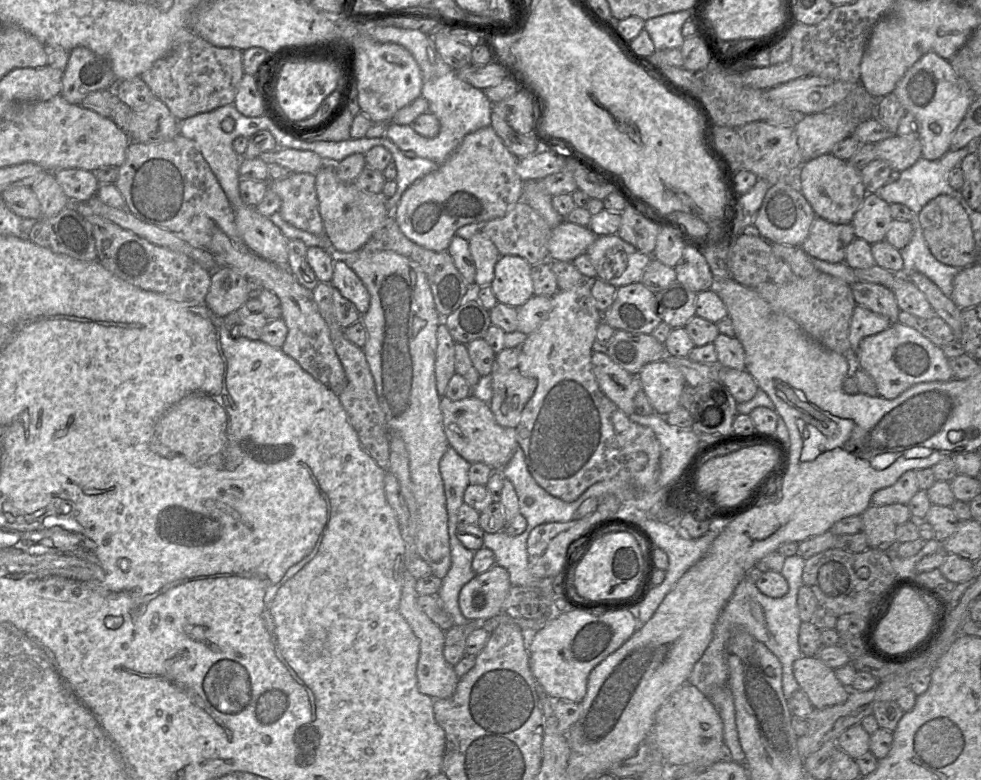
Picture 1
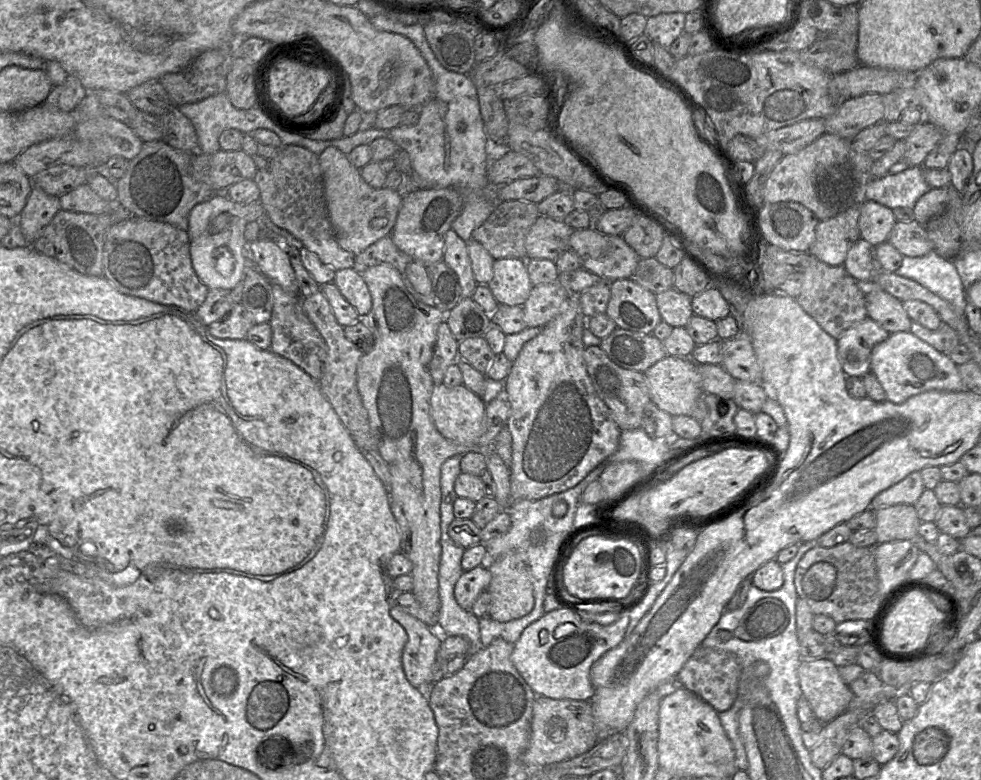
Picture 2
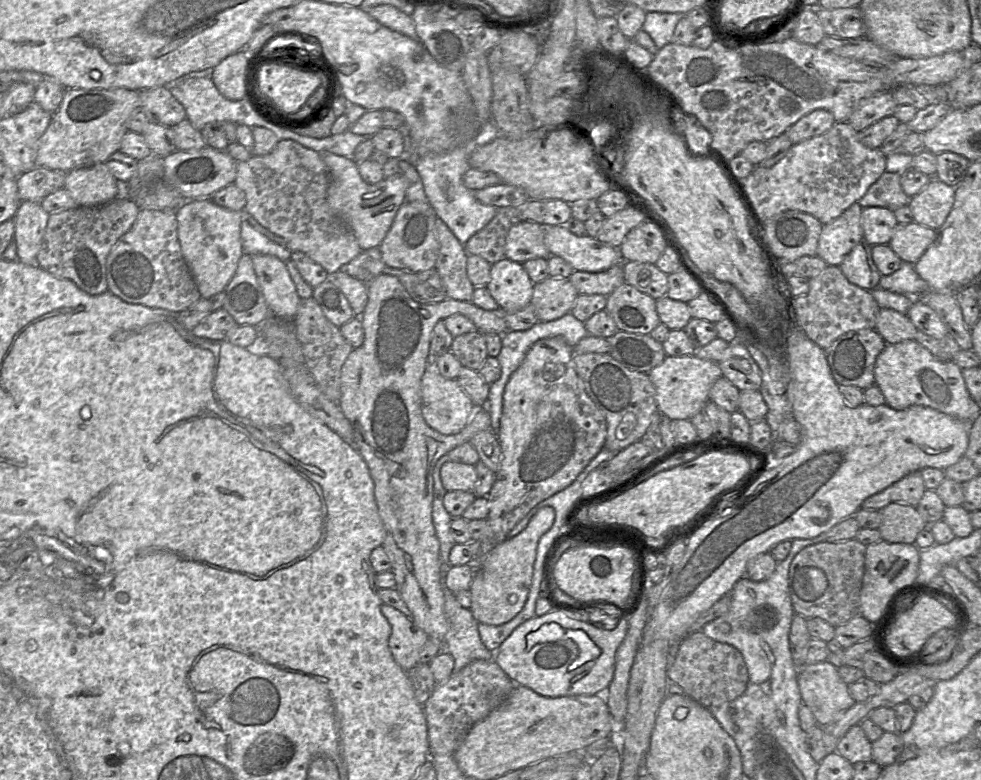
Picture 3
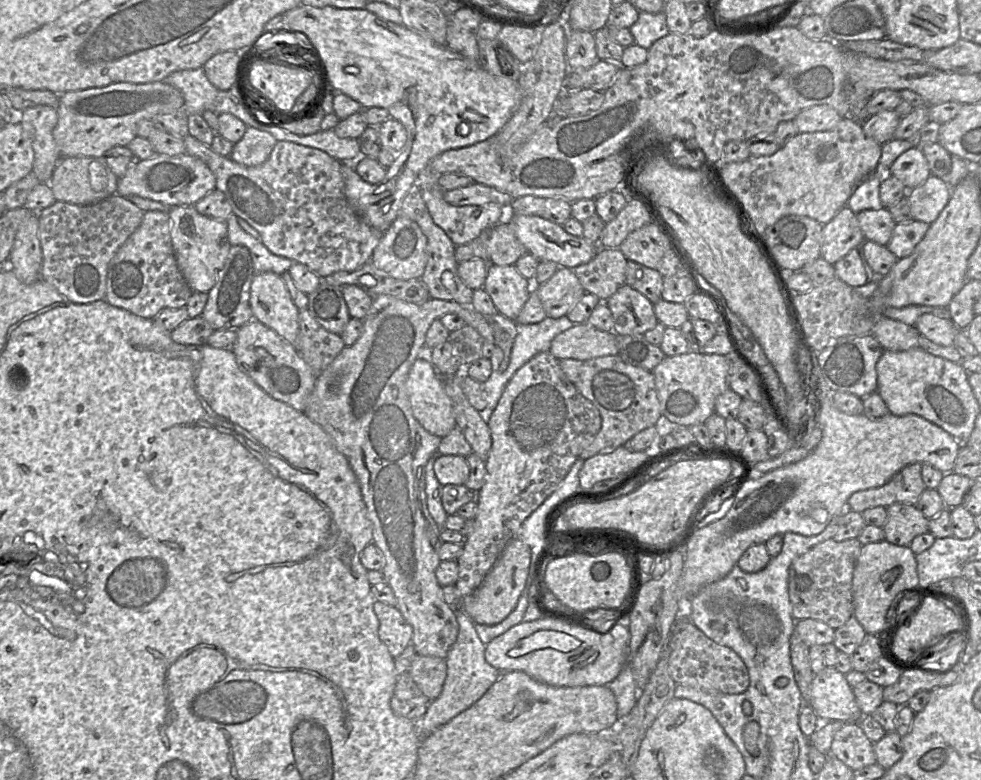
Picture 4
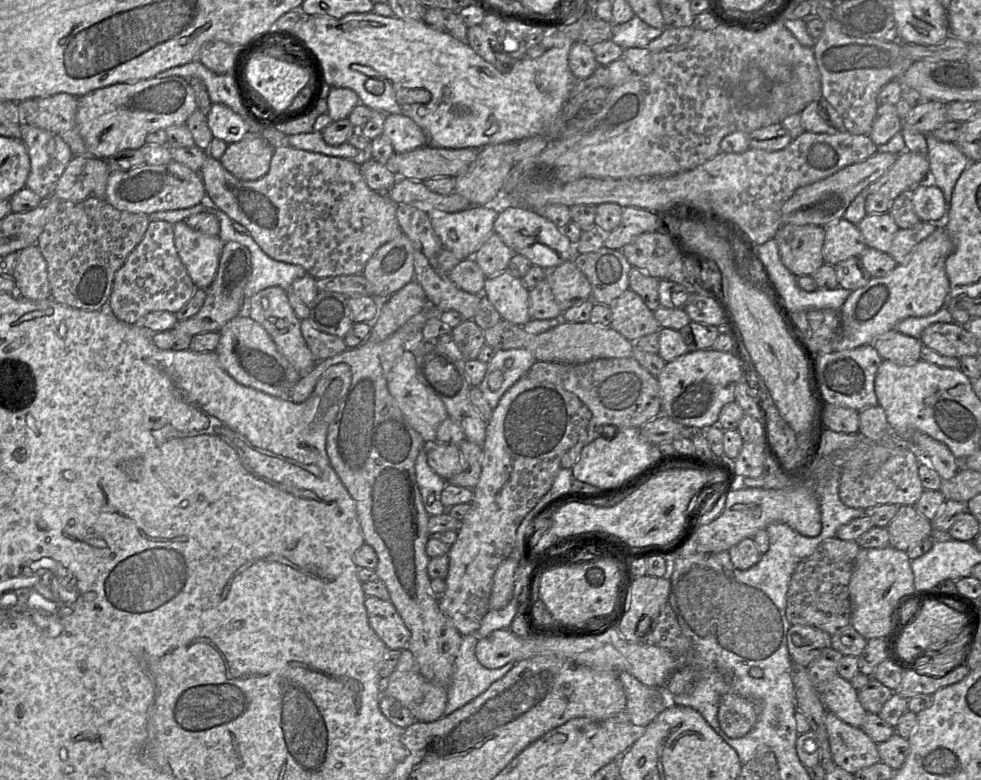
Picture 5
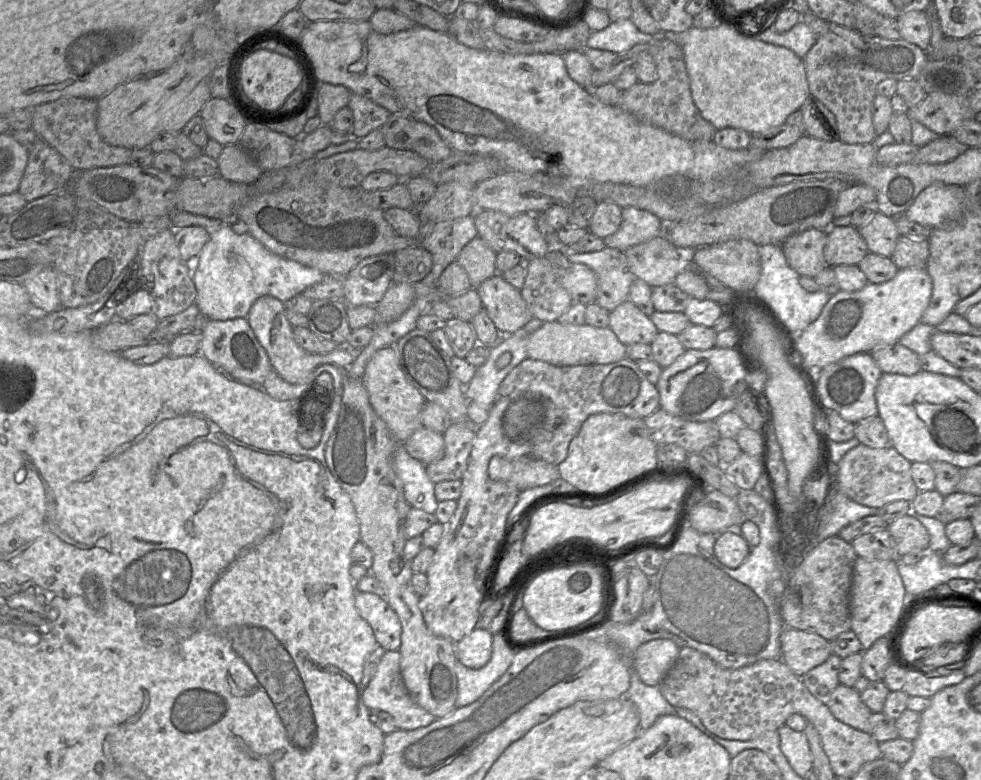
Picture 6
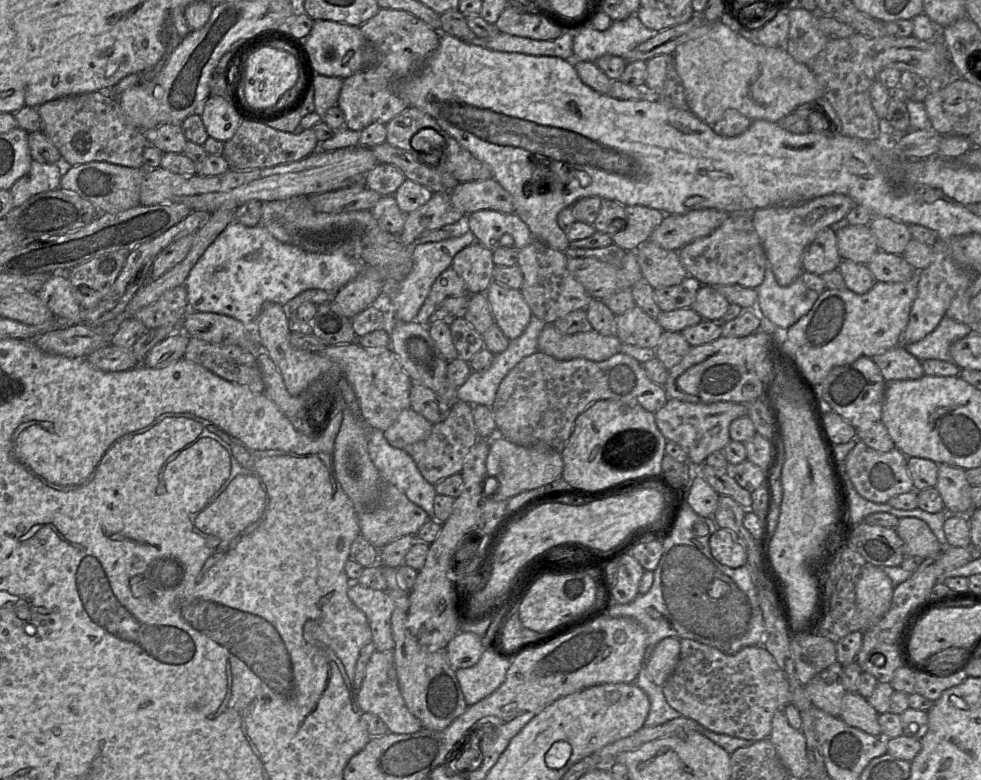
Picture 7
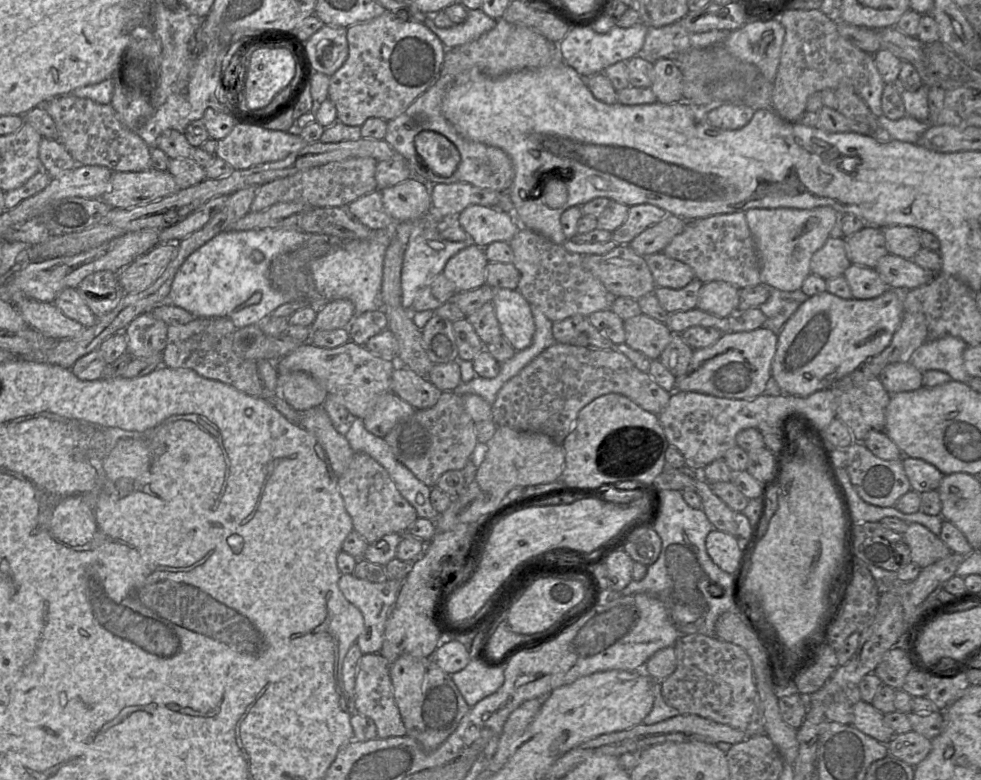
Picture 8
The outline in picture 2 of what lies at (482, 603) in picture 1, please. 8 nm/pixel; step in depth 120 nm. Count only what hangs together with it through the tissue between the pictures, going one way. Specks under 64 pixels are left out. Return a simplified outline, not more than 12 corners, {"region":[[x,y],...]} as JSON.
{"region":[[488,568],[464,571],[454,587],[457,603],[470,611],[491,581]]}

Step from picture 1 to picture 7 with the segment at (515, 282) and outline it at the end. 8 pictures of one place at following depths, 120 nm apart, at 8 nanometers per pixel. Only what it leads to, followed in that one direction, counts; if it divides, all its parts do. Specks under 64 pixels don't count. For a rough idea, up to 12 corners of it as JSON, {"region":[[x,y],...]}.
{"region":[[493,280],[485,295],[510,340],[533,316],[520,289]]}

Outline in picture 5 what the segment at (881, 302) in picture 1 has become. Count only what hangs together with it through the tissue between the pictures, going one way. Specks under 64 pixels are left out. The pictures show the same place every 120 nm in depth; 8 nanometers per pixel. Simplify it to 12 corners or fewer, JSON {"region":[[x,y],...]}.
{"region":[[892,329],[872,343],[882,360],[912,366],[922,342]]}

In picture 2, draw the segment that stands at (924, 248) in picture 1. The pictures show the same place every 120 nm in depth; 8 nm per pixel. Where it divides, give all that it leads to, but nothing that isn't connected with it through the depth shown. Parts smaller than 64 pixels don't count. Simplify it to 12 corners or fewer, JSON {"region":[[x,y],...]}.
{"region":[[934,250],[903,256],[894,273],[964,314],[965,287],[953,260]]}

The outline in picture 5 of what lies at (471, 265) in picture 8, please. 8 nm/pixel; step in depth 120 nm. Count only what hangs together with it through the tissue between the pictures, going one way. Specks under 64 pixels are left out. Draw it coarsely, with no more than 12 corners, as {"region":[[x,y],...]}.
{"region":[[492,232],[473,255],[486,277],[507,270],[514,252]]}

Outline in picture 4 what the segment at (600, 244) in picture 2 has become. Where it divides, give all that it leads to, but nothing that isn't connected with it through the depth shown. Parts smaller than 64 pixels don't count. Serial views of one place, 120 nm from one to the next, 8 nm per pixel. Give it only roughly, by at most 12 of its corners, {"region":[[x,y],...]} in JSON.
{"region":[[507,214],[527,253],[574,269],[599,250],[539,216]]}

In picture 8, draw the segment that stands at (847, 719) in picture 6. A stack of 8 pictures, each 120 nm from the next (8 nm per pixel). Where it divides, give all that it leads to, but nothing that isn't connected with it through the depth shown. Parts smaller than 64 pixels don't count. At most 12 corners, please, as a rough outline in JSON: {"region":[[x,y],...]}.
{"region":[[863,700],[852,706],[852,725],[888,744],[895,732]]}

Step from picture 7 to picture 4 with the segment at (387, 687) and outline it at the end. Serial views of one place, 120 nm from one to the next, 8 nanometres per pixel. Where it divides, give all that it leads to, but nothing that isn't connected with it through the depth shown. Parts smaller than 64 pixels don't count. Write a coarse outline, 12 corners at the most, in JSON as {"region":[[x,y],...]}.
{"region":[[415,655],[408,675],[431,702],[447,675],[445,659]]}

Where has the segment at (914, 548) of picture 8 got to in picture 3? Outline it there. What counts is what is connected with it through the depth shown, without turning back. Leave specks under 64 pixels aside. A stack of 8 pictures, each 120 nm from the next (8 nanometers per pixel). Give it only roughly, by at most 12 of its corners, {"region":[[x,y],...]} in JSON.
{"region":[[916,506],[880,510],[881,539],[915,544],[928,526]]}

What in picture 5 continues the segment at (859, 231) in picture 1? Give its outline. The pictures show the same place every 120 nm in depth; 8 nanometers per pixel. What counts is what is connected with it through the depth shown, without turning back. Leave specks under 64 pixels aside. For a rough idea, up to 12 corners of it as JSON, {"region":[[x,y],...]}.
{"region":[[890,212],[857,225],[867,247],[888,252],[900,229]]}

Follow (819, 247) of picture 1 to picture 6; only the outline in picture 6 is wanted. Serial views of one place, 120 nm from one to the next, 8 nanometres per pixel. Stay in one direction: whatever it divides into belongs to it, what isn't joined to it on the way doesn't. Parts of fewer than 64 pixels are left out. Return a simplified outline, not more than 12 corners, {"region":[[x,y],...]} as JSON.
{"region":[[855,226],[827,230],[828,266],[858,265],[868,246]]}

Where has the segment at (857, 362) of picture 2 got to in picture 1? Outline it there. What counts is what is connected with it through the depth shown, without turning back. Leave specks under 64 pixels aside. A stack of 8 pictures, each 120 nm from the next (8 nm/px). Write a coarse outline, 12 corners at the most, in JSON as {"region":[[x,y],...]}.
{"region":[[856,305],[849,330],[852,356],[863,338],[883,332],[887,318]]}

